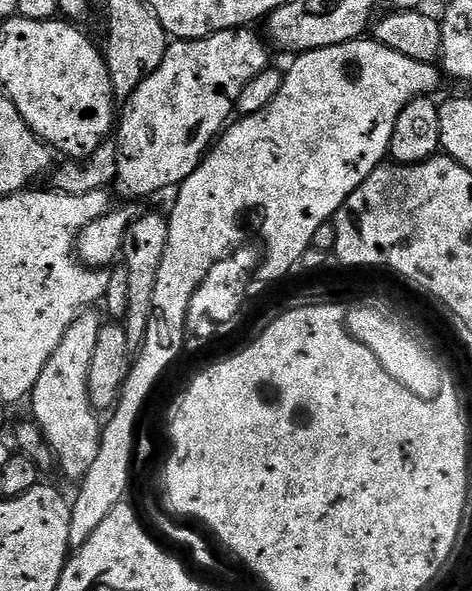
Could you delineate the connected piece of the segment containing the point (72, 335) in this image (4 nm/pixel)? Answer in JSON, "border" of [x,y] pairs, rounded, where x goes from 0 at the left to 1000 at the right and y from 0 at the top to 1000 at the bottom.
{"border":[[[180,526],[167,530],[140,553],[140,567],[131,567],[131,580],[123,580],[114,601],[106,601],[106,614],[89,621],[89,635],[81,635],[81,648],[72,653],[64,667],[68,679],[66,711],[76,714],[93,738],[102,761],[110,765],[112,775],[123,782],[123,794],[138,800],[153,812],[153,817],[167,817],[191,797],[199,777],[208,777],[212,761],[212,736],[216,731],[216,712],[210,712],[208,695],[191,682],[191,662],[186,660],[186,643],[191,641],[191,613],[199,602],[199,585],[208,582],[208,560],[216,548],[216,538],[203,526]]]}

